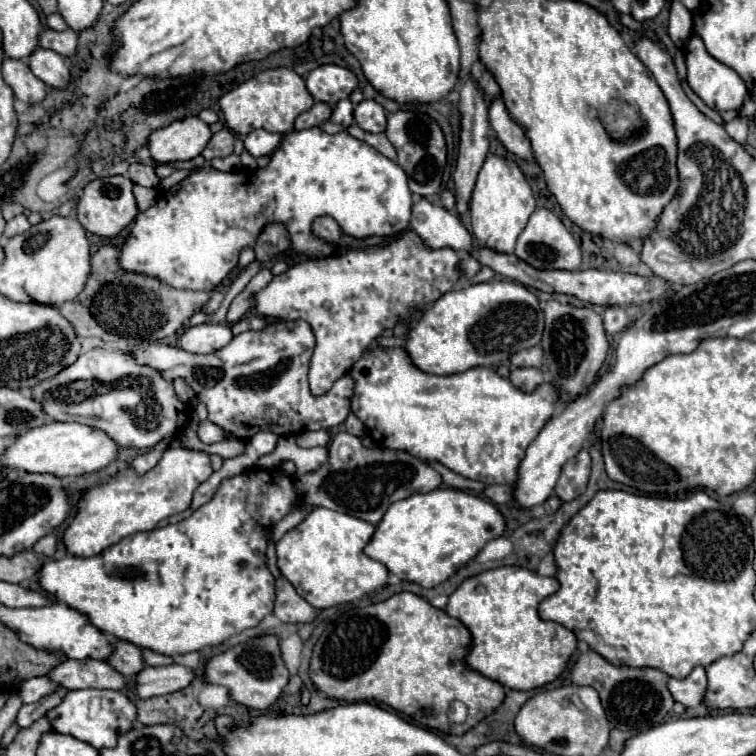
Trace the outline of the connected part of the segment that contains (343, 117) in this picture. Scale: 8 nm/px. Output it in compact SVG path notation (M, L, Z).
M349 98L341 100L335 110L333 110L333 116L331 116L331 122L335 124L341 124L343 128L349 128L353 124L353 106L349 102Z

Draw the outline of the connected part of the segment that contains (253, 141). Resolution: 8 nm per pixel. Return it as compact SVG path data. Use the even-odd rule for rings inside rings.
M253 130L245 136L245 148L251 156L259 158L259 156L267 156L271 154L279 142L281 142L281 134L273 134L273 132L267 132L267 130Z

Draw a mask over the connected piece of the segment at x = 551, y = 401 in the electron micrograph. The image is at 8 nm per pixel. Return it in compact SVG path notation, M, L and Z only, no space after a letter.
M403 348L367 350L361 360L353 364L349 376L353 376L355 382L351 410L365 424L377 446L409 452L423 462L441 462L449 470L483 484L515 482L517 466L525 456L527 446L537 438L557 406L557 394L549 382L541 384L535 392L525 394L489 368L469 368L453 376L425 374L411 364Z

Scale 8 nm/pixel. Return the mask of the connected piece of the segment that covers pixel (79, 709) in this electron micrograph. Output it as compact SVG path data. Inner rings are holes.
M77 690L67 692L63 702L51 708L45 716L51 722L51 728L59 734L73 736L91 744L93 748L111 748L117 744L117 738L135 722L135 704L125 692L117 690Z

